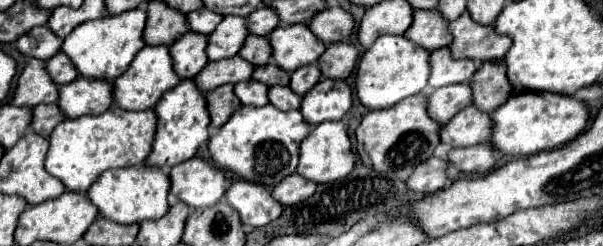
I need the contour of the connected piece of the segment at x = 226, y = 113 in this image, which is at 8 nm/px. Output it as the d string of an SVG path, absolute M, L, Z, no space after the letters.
M223 84L223 86L207 92L205 100L207 100L207 106L209 106L211 126L215 126L215 128L223 126L229 120L229 116L233 114L233 110L237 110L241 106L241 102L233 96L231 84Z

